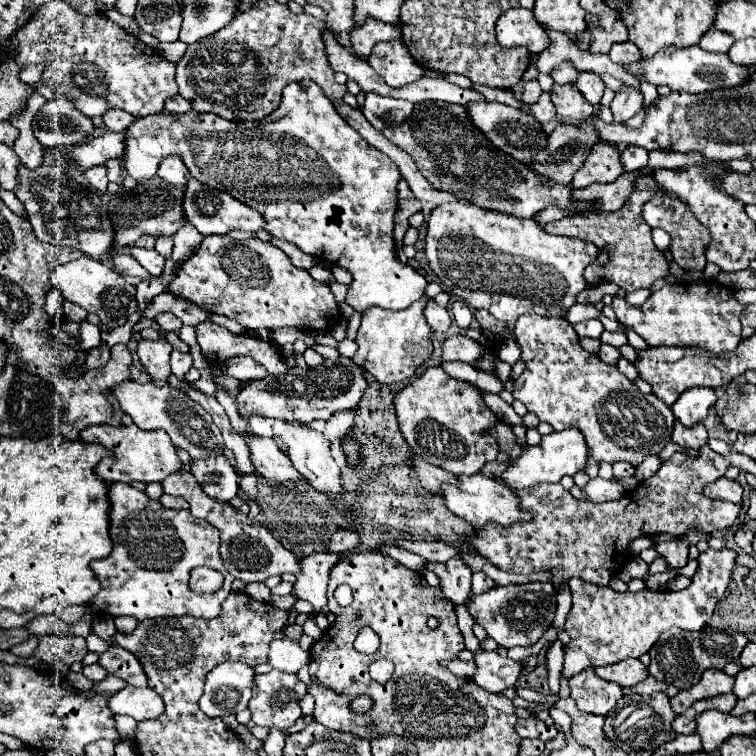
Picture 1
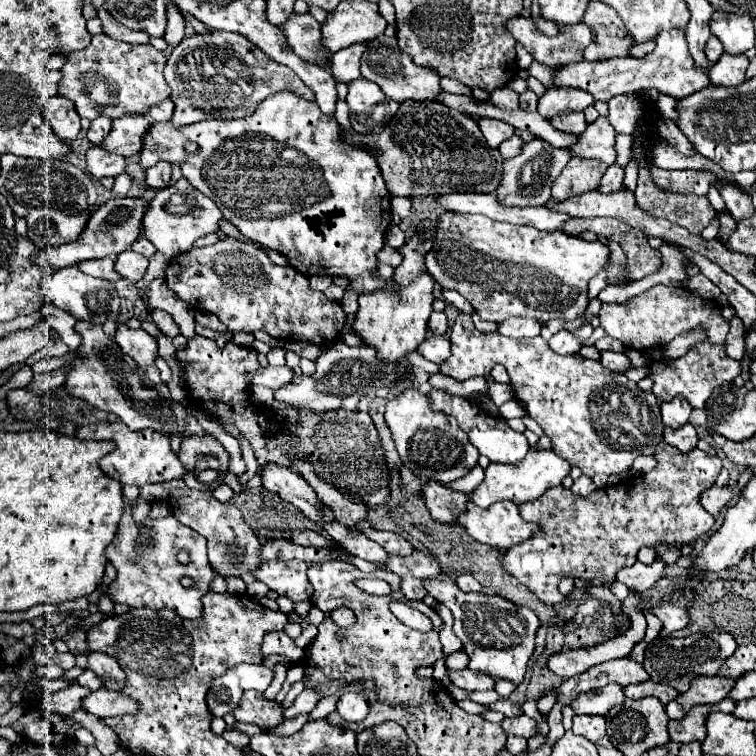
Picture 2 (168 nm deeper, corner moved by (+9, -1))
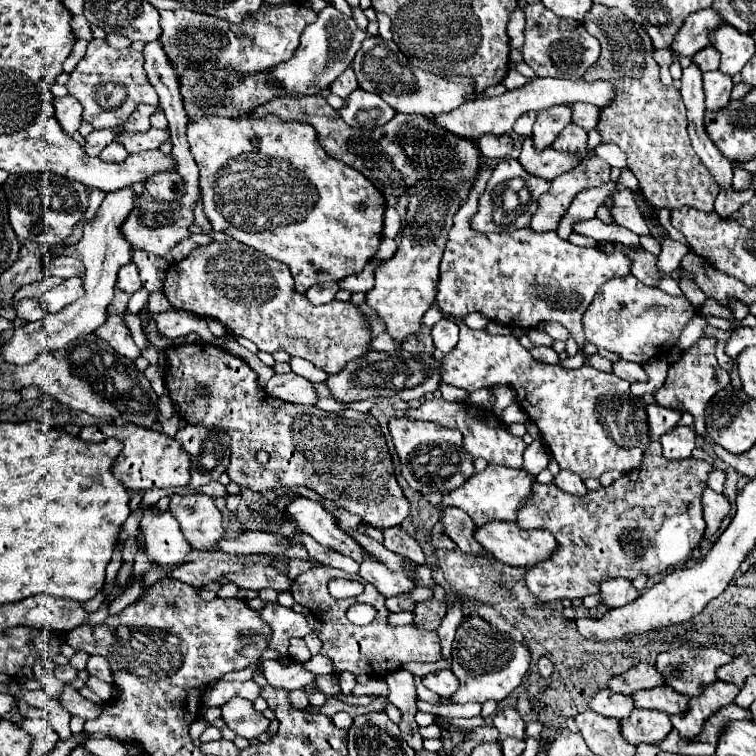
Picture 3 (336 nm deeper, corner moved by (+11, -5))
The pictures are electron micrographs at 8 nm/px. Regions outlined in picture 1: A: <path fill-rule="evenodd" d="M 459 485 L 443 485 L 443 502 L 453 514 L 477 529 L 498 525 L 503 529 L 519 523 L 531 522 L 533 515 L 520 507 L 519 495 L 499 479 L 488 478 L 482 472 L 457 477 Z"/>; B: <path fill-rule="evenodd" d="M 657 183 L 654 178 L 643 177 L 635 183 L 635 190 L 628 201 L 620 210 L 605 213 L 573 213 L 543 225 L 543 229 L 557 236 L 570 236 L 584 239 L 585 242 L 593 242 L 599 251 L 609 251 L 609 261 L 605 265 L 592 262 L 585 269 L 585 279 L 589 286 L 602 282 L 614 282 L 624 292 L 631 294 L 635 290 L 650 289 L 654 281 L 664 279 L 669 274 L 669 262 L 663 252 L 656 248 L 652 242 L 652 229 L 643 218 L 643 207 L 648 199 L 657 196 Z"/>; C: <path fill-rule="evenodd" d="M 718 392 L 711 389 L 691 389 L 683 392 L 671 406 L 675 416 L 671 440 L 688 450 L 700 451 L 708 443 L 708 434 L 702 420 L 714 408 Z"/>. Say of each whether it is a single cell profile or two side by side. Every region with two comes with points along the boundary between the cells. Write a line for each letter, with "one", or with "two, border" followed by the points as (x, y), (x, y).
A: one
B: one
C: two, border (675, 419), (678, 419), (686, 426), (700, 423)

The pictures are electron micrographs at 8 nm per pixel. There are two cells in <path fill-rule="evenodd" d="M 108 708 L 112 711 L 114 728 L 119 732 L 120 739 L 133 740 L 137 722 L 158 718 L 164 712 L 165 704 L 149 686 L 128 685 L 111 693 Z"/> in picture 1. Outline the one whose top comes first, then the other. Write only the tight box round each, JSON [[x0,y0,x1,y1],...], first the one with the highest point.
[[108,685,165,721],[113,714,137,740]]

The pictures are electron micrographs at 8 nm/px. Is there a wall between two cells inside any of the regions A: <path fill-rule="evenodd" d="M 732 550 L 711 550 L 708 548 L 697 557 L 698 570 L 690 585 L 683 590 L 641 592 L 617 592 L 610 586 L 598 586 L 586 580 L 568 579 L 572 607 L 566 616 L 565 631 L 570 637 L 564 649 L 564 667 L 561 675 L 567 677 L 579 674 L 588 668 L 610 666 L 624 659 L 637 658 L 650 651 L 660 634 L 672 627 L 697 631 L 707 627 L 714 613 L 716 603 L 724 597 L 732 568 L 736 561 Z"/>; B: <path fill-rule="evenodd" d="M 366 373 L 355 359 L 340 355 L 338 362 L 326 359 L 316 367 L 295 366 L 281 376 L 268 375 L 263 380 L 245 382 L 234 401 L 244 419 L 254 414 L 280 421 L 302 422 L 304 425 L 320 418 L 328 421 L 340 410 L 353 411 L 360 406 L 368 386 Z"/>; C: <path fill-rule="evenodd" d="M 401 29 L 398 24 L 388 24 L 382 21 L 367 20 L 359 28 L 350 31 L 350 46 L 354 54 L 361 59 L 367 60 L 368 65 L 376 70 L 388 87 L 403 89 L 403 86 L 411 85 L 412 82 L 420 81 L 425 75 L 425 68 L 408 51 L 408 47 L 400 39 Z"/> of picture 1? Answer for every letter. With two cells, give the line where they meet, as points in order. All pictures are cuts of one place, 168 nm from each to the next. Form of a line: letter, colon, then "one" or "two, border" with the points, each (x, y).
A: one
B: one
C: two, border (399, 38), (378, 41), (371, 49), (367, 59)

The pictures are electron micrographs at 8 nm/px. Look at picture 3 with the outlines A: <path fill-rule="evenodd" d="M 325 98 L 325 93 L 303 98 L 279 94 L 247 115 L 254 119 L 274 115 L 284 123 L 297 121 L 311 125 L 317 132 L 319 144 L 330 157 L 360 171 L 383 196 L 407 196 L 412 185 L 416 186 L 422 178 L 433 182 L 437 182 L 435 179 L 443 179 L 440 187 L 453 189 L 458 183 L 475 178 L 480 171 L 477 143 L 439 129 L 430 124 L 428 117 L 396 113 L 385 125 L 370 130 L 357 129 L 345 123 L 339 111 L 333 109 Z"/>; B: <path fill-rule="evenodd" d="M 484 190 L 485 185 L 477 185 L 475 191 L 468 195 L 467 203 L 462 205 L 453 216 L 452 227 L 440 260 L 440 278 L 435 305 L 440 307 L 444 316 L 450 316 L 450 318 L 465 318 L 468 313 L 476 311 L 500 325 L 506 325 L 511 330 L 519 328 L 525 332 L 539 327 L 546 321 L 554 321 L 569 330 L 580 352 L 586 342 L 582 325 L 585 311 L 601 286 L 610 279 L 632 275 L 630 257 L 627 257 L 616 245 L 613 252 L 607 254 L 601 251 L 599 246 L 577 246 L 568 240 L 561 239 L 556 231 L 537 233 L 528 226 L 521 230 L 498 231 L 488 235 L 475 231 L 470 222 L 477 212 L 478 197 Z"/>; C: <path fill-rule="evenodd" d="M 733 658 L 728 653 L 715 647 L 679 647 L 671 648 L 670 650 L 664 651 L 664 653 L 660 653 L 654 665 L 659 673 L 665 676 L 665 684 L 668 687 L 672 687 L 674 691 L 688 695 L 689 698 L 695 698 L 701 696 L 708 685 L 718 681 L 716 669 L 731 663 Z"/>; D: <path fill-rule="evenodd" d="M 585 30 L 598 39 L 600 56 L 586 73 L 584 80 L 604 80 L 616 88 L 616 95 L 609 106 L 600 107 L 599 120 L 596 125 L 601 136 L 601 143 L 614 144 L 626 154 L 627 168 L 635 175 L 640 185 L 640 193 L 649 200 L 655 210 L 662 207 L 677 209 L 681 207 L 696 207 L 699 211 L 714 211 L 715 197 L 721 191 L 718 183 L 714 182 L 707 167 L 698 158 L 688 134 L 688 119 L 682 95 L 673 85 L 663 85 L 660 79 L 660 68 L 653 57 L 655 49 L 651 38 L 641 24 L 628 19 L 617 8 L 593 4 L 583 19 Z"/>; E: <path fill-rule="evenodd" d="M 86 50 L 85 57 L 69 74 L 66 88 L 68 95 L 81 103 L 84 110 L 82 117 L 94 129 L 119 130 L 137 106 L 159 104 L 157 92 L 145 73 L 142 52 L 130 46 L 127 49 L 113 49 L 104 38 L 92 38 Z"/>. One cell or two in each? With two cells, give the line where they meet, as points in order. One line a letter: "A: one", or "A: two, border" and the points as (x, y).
A: one
B: one
C: one
D: one
E: one

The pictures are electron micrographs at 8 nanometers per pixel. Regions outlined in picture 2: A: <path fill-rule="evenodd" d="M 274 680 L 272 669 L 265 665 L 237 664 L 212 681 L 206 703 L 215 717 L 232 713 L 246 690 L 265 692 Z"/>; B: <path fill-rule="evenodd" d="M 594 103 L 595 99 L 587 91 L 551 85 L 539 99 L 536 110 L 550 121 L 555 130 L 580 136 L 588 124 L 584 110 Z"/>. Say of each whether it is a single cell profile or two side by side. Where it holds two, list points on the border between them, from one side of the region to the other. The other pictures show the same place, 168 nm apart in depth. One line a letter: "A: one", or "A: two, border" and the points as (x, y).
A: one
B: two, border (583, 112), (571, 110), (558, 114), (550, 120)

